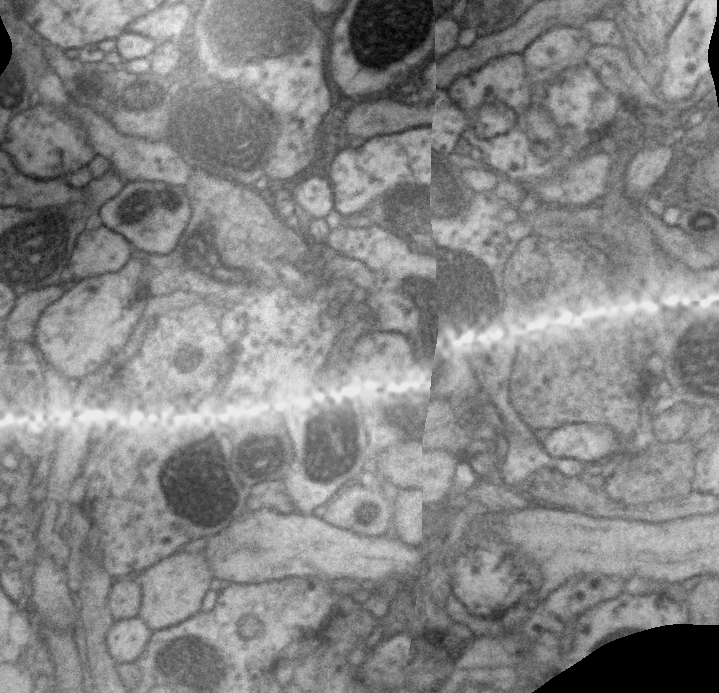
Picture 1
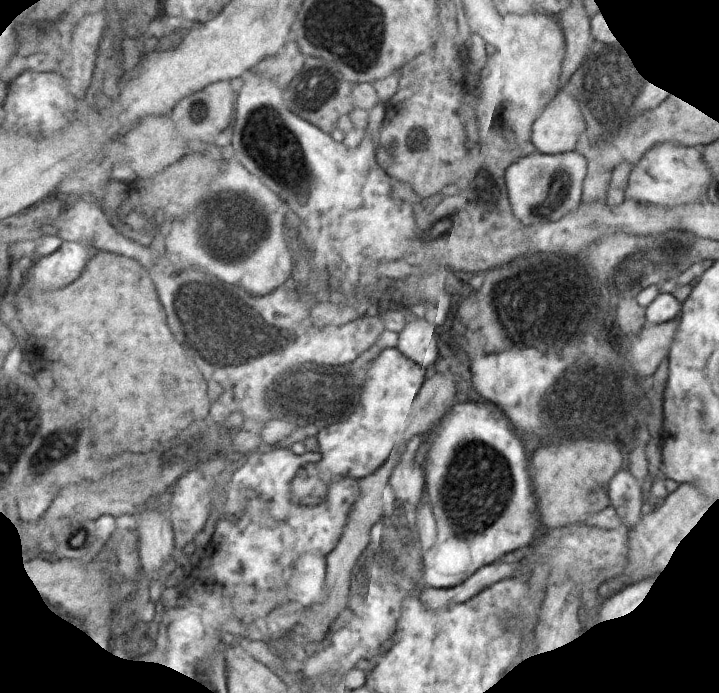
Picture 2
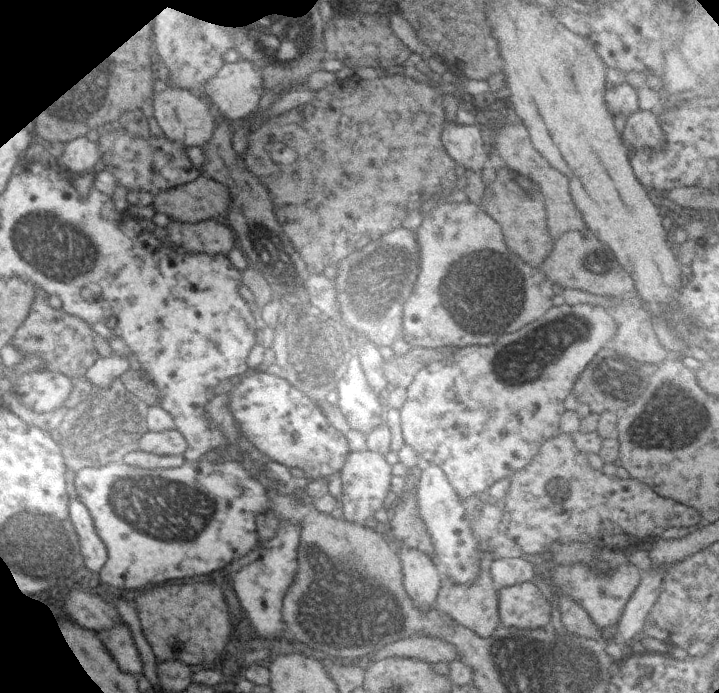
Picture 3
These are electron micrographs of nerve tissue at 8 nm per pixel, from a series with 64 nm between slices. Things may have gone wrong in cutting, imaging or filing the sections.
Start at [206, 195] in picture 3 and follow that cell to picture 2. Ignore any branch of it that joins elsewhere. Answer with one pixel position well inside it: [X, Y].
[157, 540]

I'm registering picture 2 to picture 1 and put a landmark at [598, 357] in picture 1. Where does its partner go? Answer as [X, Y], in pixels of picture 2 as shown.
[94, 347]

